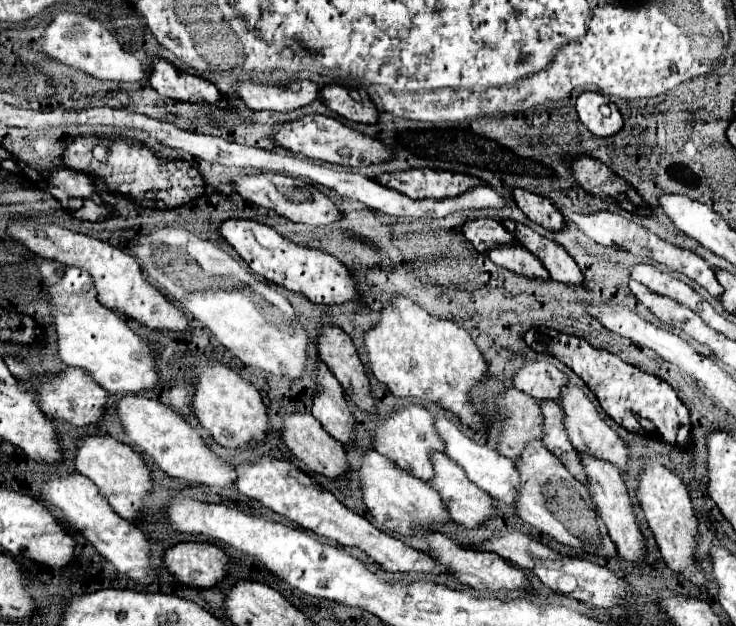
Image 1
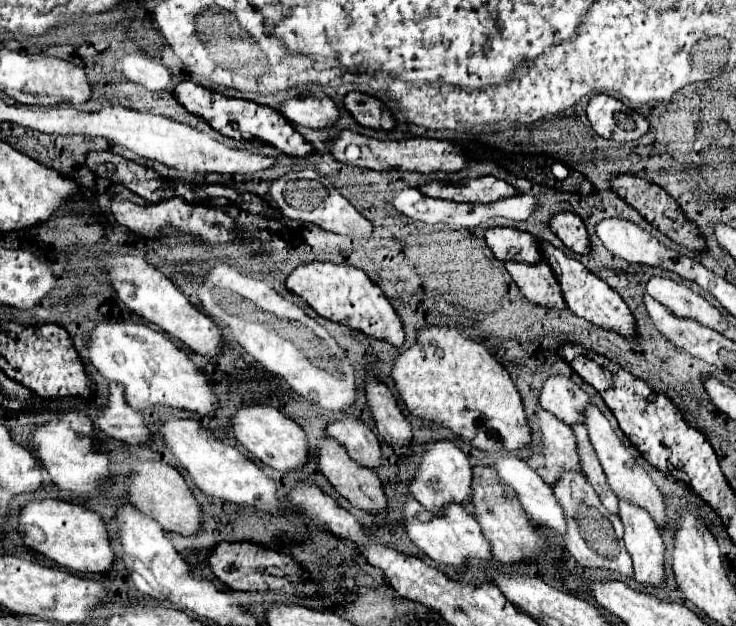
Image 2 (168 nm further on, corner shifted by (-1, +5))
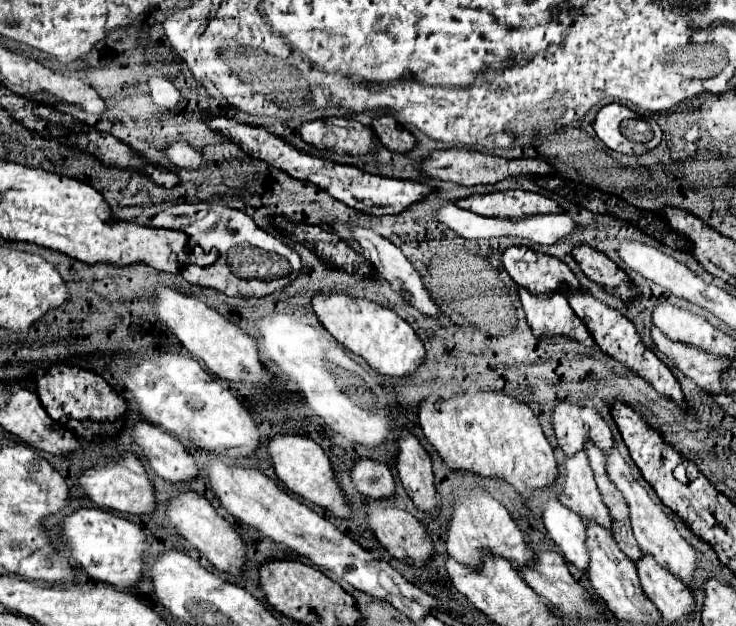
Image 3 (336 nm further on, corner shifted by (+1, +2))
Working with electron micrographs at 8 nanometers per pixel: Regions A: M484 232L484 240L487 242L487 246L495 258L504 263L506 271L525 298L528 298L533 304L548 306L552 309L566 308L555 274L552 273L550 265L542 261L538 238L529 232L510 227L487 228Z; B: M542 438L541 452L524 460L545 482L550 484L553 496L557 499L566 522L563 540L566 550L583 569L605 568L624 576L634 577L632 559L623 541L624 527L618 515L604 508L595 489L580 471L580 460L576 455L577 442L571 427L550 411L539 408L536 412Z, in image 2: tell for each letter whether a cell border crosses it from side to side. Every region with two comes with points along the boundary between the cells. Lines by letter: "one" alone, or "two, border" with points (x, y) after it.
A: two, border (541, 261), (528, 263), (507, 259), (503, 262)
B: two, border (579, 471), (576, 469), (565, 469), (550, 484)

